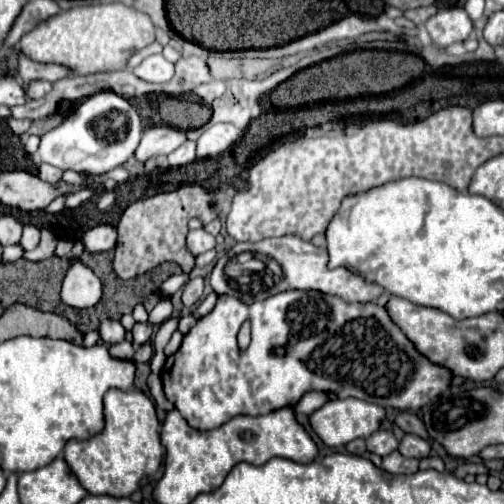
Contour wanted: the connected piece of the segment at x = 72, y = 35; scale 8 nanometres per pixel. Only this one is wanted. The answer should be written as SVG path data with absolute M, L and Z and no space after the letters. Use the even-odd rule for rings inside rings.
M124 3L88 5L60 11L38 23L20 39L22 53L40 63L68 65L76 75L98 71L116 71L126 67L126 59L154 41L154 23L146 13L140 13Z

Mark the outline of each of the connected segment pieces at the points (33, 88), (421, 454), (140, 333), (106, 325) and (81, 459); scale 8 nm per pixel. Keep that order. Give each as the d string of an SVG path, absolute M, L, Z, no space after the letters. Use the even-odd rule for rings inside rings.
M36 79L34 83L30 83L30 87L28 87L28 97L30 99L40 99L40 97L44 97L48 91L52 89L52 83L50 81L42 81L42 79Z
M404 435L404 439L400 441L400 453L404 457L416 457L416 459L424 459L430 455L430 443L418 435Z
M136 323L136 325L134 325L134 329L132 329L132 339L134 339L134 343L142 345L142 343L150 341L150 337L152 337L152 325L150 325L150 323Z
M102 321L100 325L100 337L104 343L114 345L114 343L122 343L126 339L126 329L120 325L120 321Z
M110 389L106 393L104 417L104 431L88 441L68 441L64 447L64 459L70 463L70 469L74 475L78 475L78 481L82 487L86 487L88 493L130 497L142 487L142 479L162 465L164 447L160 443L160 421L152 401L142 391L118 389Z

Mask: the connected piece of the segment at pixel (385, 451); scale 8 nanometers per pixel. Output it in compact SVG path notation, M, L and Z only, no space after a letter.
M376 431L366 439L366 447L370 453L376 453L380 457L390 455L392 451L398 449L398 441L392 431Z

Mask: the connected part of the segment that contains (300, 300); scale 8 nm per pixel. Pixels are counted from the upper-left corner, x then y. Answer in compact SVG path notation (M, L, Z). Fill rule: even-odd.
M284 291L278 293L274 297L268 297L264 301L256 301L254 305L244 305L242 301L234 299L234 297L218 297L216 307L202 319L198 319L198 323L190 329L190 333L184 337L180 349L170 355L166 359L166 365L162 369L162 385L164 385L164 393L166 399L174 403L174 407L182 413L182 417L190 423L190 427L200 429L200 431L208 431L208 429L216 429L222 423L230 421L236 415L268 415L274 409L282 409L282 407L294 407L300 397L308 391L324 391L324 393L336 393L338 397L356 397L368 403L376 403L380 407L394 407L400 411L418 411L420 407L424 407L426 403L430 403L434 397L438 397L440 393L444 393L450 383L452 383L452 371L446 367L438 367L434 363L430 363L430 359L426 359L416 347L414 343L410 343L410 339L406 339L404 331L390 319L386 307L380 307L378 303L344 303L340 297L334 295L324 295L320 291ZM250 319L252 321L252 341L248 345L248 349L240 349L238 347L238 331L240 325Z

